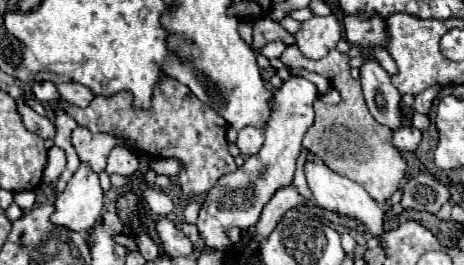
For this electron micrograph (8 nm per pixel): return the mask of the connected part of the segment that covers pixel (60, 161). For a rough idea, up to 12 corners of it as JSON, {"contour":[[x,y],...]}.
{"contour":[[62,148],[48,150],[44,168],[42,192],[50,182],[56,182],[66,168],[66,154]]}

